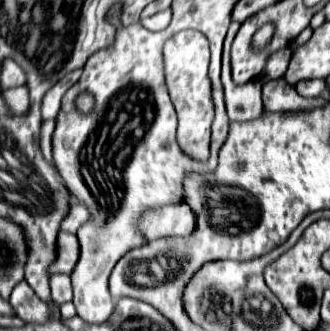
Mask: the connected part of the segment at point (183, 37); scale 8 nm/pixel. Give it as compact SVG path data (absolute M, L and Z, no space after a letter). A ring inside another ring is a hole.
M180 31L170 41L166 41L164 63L166 63L166 85L178 113L178 143L188 155L204 161L208 159L210 127L214 121L212 83L208 77L210 67L208 39L198 31Z

